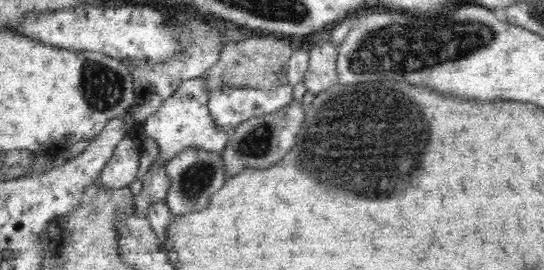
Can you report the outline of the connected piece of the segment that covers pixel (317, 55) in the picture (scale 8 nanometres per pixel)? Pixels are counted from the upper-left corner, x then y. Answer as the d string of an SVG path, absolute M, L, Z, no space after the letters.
M322 38L312 46L309 56L309 65L303 76L307 89L315 95L320 90L330 88L332 84L339 82L338 78L338 53L339 46L335 40Z

